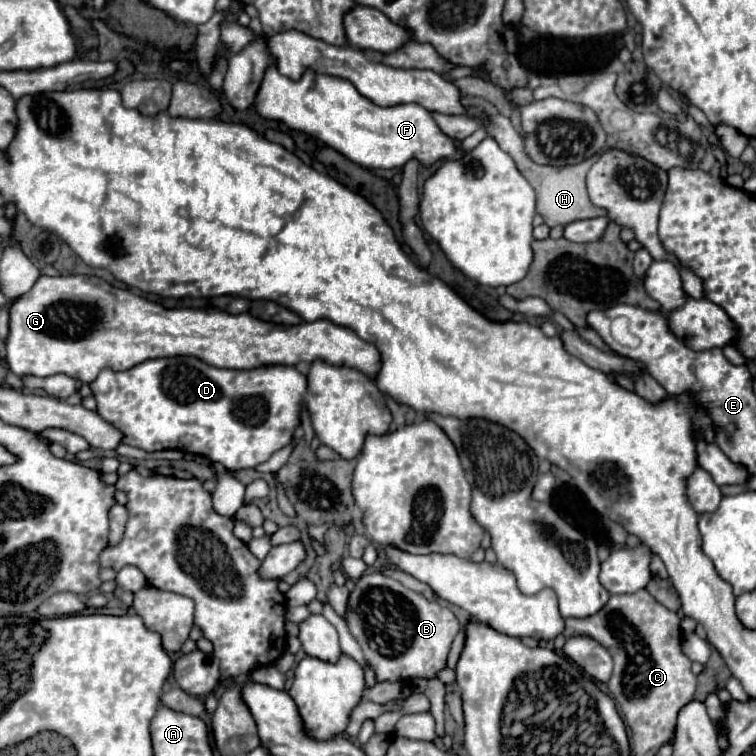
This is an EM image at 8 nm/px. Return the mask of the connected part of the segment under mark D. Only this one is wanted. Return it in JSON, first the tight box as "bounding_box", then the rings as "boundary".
{"bounding_box":[90,356,308,470],"boundary":[[[192,356],[146,360],[126,372],[102,370],[90,384],[98,402],[98,414],[124,432],[124,444],[154,452],[174,448],[184,454],[206,456],[210,462],[226,470],[256,468],[266,462],[276,450],[290,444],[296,426],[300,424],[304,394],[308,380],[294,366],[264,366],[254,370],[220,370]]]}

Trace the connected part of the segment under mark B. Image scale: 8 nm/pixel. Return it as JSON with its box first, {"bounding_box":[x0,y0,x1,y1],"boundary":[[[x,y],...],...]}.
{"bounding_box":[344,572,462,684],"boundary":[[[380,572],[364,574],[356,580],[344,620],[360,644],[366,664],[374,668],[376,682],[410,684],[416,678],[436,678],[436,674],[446,668],[452,640],[462,630],[462,624],[450,608],[426,600]]]}

